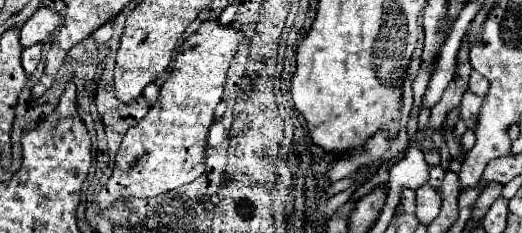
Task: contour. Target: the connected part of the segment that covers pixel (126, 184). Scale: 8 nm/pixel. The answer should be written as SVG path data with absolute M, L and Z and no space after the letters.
M204 21L198 27L198 31L192 33L182 43L182 47L180 47L180 51L174 59L174 67L172 67L166 83L160 89L156 105L150 107L146 117L136 127L130 127L128 133L122 139L122 145L120 145L118 157L116 157L116 167L118 169L114 169L112 177L106 181L106 185L96 195L96 203L98 203L100 209L110 209L122 197L126 197L126 199L128 197L150 199L150 197L174 191L182 185L192 183L194 179L198 179L204 173L206 135L208 135L208 129L214 121L214 109L222 99L226 71L228 71L228 65L230 65L232 57L238 51L240 39L244 39L244 35L236 27L232 27L232 25L222 27L218 21Z

